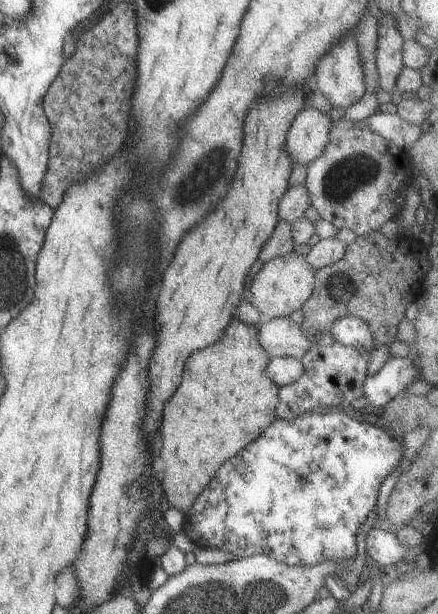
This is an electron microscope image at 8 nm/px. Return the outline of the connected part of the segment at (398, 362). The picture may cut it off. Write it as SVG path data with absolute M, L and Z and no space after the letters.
M407 357L388 358L380 370L363 381L363 394L365 400L371 406L382 407L387 404L393 397L406 390L406 388L415 381L420 380L419 366L413 364L413 361Z

